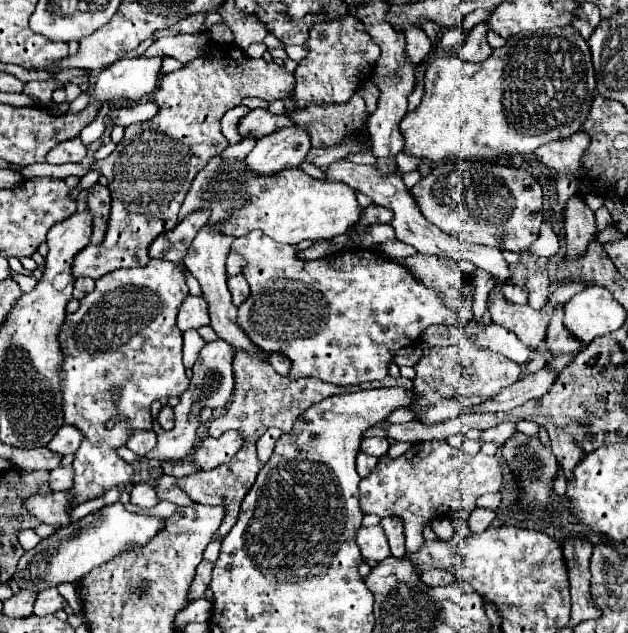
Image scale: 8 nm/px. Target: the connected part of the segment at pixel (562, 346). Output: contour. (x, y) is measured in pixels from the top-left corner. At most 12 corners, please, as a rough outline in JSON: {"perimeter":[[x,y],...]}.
{"perimeter":[[563,306],[549,322],[547,350],[575,354],[583,346],[561,324]]}

